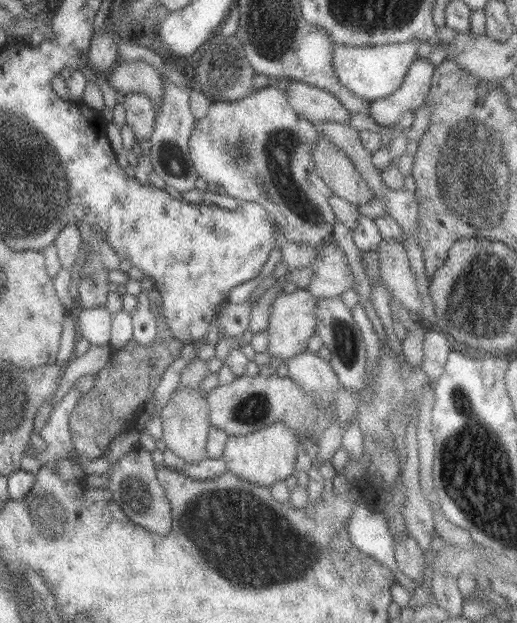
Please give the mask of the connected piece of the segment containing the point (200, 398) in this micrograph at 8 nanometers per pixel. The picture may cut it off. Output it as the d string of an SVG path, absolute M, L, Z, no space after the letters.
M178 385L169 396L166 406L160 410L162 438L165 450L178 456L185 464L198 463L206 458L205 446L207 432L211 428L208 422L208 403L206 392L202 388L187 389Z

